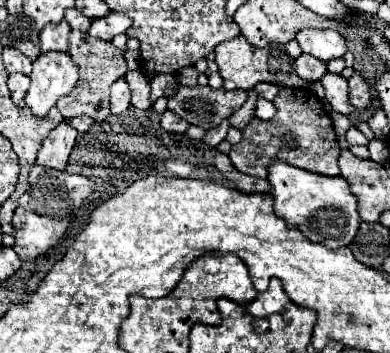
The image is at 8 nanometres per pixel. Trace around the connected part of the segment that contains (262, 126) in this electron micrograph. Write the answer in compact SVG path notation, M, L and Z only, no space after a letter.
M282 88L274 98L274 106L276 114L272 120L264 122L260 118L252 118L248 126L242 130L242 140L232 146L228 156L236 166L236 170L248 176L266 178L268 166L274 160L282 160L286 164L322 176L340 176L338 168L340 148L322 100L308 88L296 88L296 90Z

